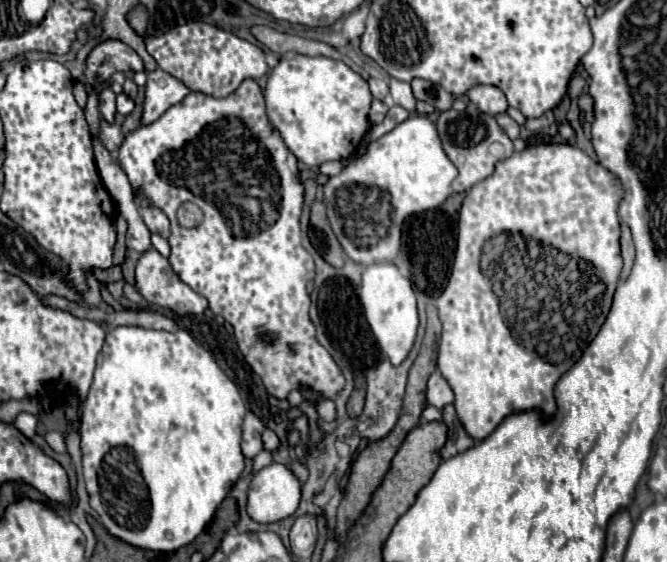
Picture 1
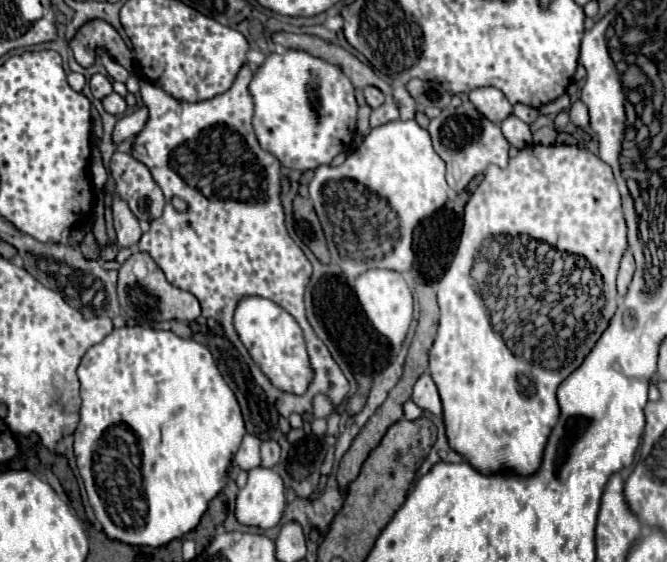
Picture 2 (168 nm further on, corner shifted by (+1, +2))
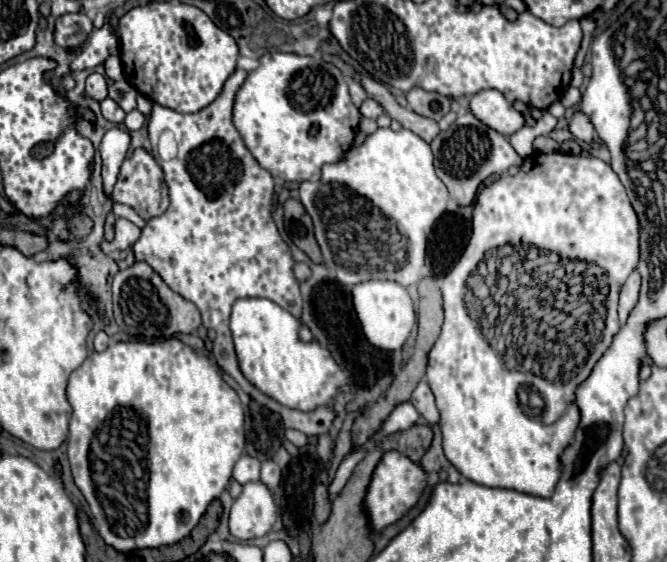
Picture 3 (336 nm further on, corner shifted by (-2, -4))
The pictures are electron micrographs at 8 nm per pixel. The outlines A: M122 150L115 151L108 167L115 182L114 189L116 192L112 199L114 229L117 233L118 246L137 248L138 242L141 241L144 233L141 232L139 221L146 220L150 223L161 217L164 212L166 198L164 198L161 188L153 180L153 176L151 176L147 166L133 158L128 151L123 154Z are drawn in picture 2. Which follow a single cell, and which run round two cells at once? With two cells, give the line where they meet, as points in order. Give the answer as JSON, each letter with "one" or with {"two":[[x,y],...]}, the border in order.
{"A":{"two":[[116,193],[126,202],[130,211],[139,220]]}}

